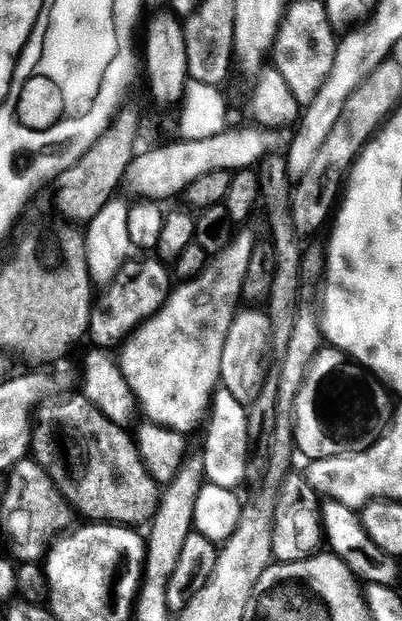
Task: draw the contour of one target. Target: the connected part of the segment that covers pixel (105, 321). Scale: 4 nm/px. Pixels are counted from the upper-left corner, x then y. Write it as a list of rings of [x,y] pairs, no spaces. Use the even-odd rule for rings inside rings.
[[[154,258],[147,259],[134,274],[126,273],[118,277],[102,293],[106,294],[101,299],[96,299],[88,333],[88,337],[93,338],[94,347],[120,347],[134,331],[140,329],[149,318],[156,316],[165,307],[171,293],[171,274],[168,269],[165,271],[164,261]]]

